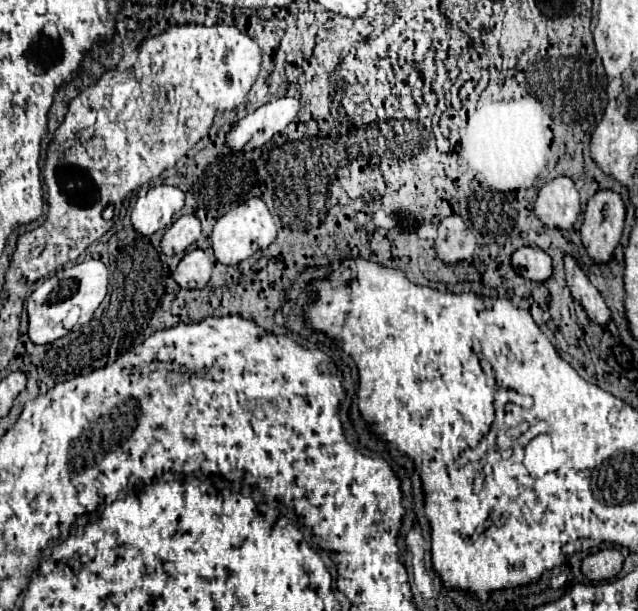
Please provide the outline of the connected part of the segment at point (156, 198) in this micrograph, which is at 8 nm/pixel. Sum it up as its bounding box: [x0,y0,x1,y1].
[131,186,183,236]

